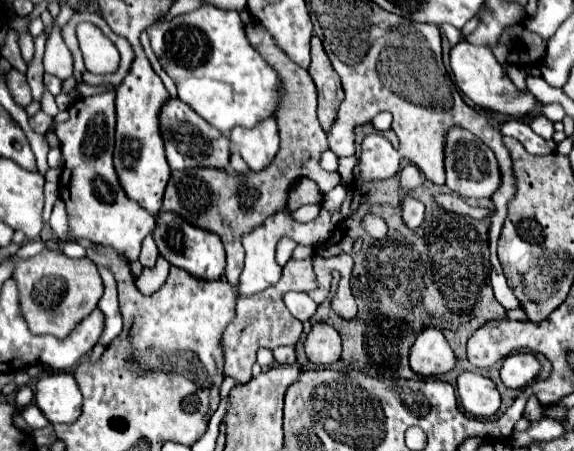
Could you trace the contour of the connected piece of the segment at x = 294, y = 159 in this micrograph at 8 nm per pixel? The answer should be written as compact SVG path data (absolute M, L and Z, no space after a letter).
M258 21L246 25L246 35L250 43L256 47L256 51L270 63L273 69L276 69L280 77L280 93L284 101L280 101L280 109L275 115L275 120L280 125L280 148L272 165L264 169L264 173L250 171L248 175L236 175L220 169L172 171L172 177L164 193L164 211L176 213L190 225L216 233L222 239L222 245L228 255L226 281L230 285L236 285L242 273L245 259L242 237L248 231L254 231L258 225L262 225L264 219L268 219L270 215L286 209L288 193L296 179L325 177L323 182L318 182L324 194L341 182L340 173L324 171L320 167L320 155L328 149L328 139L316 117L316 87L310 73L298 67L296 63L292 63L292 59L276 45L272 35Z

